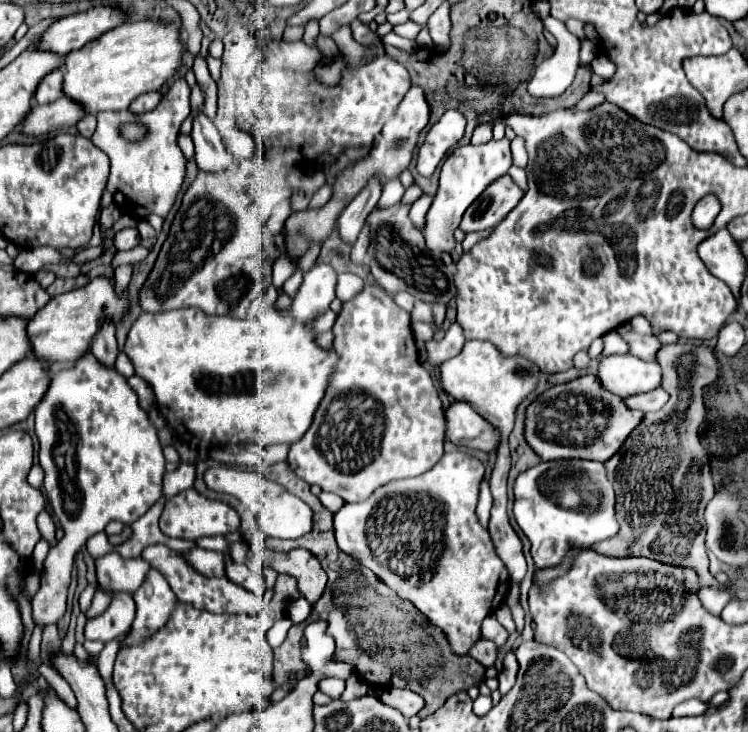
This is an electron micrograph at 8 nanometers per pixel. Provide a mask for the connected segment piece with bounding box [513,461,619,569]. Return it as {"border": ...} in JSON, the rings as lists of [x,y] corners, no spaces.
{"border":[[[547,461],[547,463],[539,463],[539,465],[523,471],[517,477],[515,487],[513,487],[513,493],[515,493],[513,515],[515,515],[521,531],[531,541],[531,557],[533,557],[537,569],[545,569],[545,567],[553,567],[553,565],[561,563],[561,559],[565,557],[565,553],[571,547],[587,547],[591,543],[609,539],[619,531],[619,525],[615,521],[615,511],[613,511],[615,493],[611,489],[611,483],[605,479],[603,465],[595,463],[595,461],[569,461],[571,467],[579,467],[579,473],[583,479],[597,485],[599,505],[595,509],[563,509],[555,501],[549,499],[549,495],[543,491],[545,489],[543,483],[547,479],[549,467],[555,467],[555,465],[557,465],[555,461]]]}

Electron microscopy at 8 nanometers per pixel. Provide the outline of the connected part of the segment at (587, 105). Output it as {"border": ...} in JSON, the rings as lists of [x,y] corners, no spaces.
{"border":[[[591,89],[591,91],[589,91],[589,93],[575,105],[575,107],[587,111],[587,109],[593,109],[595,105],[601,105],[603,101],[605,101],[605,95],[601,95],[599,91],[593,91],[593,89]]]}

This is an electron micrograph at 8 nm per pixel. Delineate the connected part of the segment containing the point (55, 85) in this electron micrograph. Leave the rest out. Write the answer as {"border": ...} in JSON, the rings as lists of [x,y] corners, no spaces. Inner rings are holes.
{"border":[[[57,67],[57,71],[51,71],[45,79],[41,79],[41,83],[35,91],[35,101],[39,105],[43,105],[43,103],[51,103],[51,101],[59,99],[63,95],[61,83],[63,83],[63,67]]]}

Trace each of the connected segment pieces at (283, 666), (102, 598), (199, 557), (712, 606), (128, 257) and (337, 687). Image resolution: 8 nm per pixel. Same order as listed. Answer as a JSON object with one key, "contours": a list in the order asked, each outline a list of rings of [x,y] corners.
{"contours":[[[[305,623],[293,625],[289,629],[289,635],[281,647],[277,647],[273,653],[273,683],[275,687],[283,687],[289,681],[289,673],[303,671],[301,661],[301,639],[303,639]]],[[[97,589],[95,597],[93,597],[93,603],[91,603],[91,609],[87,611],[87,619],[89,617],[97,617],[99,613],[103,613],[109,607],[109,603],[111,603],[111,595],[101,591],[101,589]]],[[[195,547],[191,551],[185,551],[183,559],[201,575],[207,575],[207,577],[223,577],[225,575],[223,573],[225,557],[221,553]]],[[[709,587],[709,589],[699,589],[697,591],[697,597],[701,601],[701,605],[713,613],[713,615],[719,615],[721,609],[727,605],[727,601],[731,601],[731,595],[727,589],[715,589],[715,587]]],[[[137,245],[135,249],[131,249],[131,251],[117,251],[115,255],[113,255],[113,269],[117,269],[117,267],[121,267],[121,265],[135,265],[135,263],[139,263],[139,261],[143,261],[145,257],[147,257],[147,249],[145,247],[141,247],[141,245]]],[[[323,679],[323,681],[319,683],[319,689],[321,689],[325,695],[329,695],[331,699],[339,699],[341,693],[345,691],[345,681],[343,681],[343,679]]]]}

